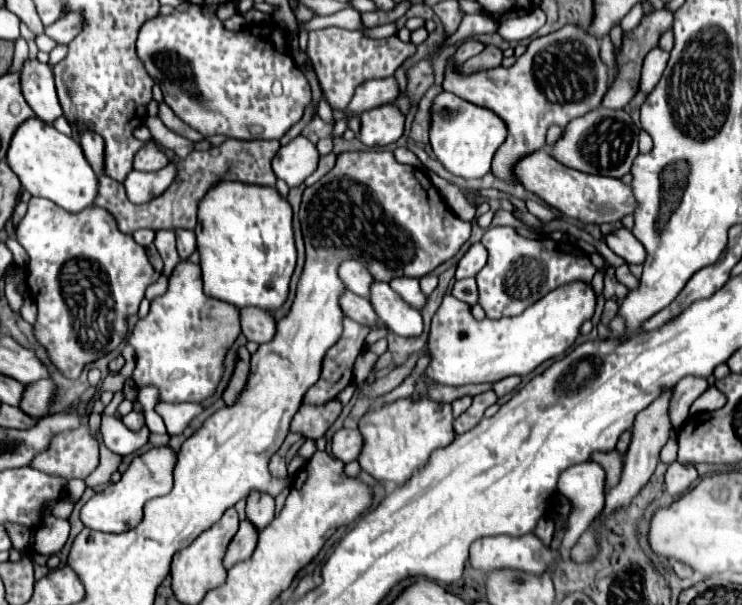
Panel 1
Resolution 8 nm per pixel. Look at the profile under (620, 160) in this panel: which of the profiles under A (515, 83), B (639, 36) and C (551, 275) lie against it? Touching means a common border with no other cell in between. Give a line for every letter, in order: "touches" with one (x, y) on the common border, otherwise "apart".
A: touches (580, 115)
B: touches (610, 108)
C: apart

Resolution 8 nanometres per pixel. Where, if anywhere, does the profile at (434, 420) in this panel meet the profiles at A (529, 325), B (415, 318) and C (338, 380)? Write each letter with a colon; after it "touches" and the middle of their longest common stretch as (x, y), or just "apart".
A: touches (418, 400)
B: apart
C: apart

